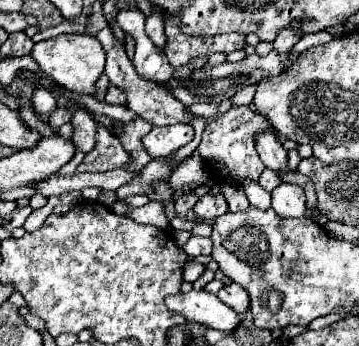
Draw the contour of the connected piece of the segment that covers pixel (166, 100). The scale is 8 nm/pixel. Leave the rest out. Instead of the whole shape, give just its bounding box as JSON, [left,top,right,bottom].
[96,27,192,125]

